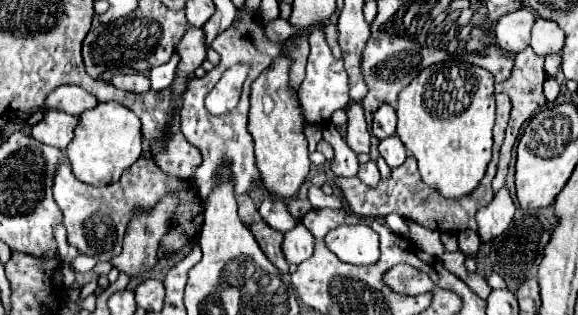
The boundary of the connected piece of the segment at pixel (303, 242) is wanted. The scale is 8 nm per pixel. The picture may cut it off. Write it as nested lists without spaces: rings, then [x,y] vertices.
[[[296,224],[292,230],[288,230],[284,234],[284,242],[282,242],[282,252],[288,260],[288,264],[300,264],[304,260],[308,260],[312,256],[314,250],[314,240],[312,234],[308,232],[308,228],[304,228],[304,224]]]

